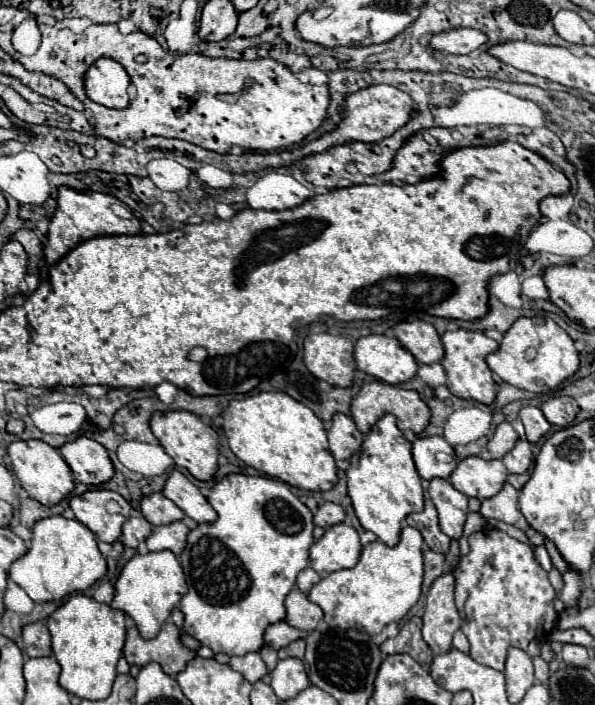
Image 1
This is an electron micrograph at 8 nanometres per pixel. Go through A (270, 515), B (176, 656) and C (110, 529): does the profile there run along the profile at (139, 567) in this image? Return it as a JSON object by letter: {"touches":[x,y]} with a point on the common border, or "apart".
{"A":{"touches":[185,580]},"B":{"touches":[140,633]},"C":"apart"}

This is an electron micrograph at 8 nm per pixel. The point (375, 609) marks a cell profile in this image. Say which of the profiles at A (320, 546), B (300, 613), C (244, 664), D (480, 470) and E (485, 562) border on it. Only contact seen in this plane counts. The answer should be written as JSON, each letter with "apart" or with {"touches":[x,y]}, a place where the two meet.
{"A":{"touches":[346,568]},"B":{"touches":[316,604]},"C":"apart","D":"apart","E":"apart"}

